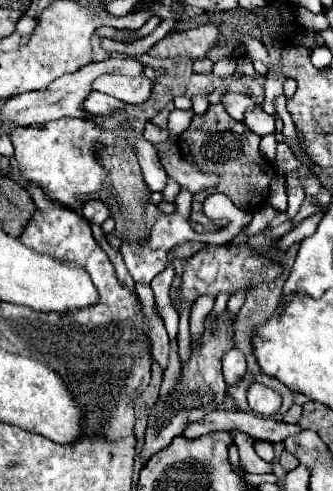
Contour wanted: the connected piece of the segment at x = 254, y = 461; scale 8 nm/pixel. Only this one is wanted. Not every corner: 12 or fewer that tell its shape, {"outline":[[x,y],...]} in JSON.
{"outline":[[231,431],[239,461],[247,473],[271,473],[271,463],[253,451],[253,441]]}

